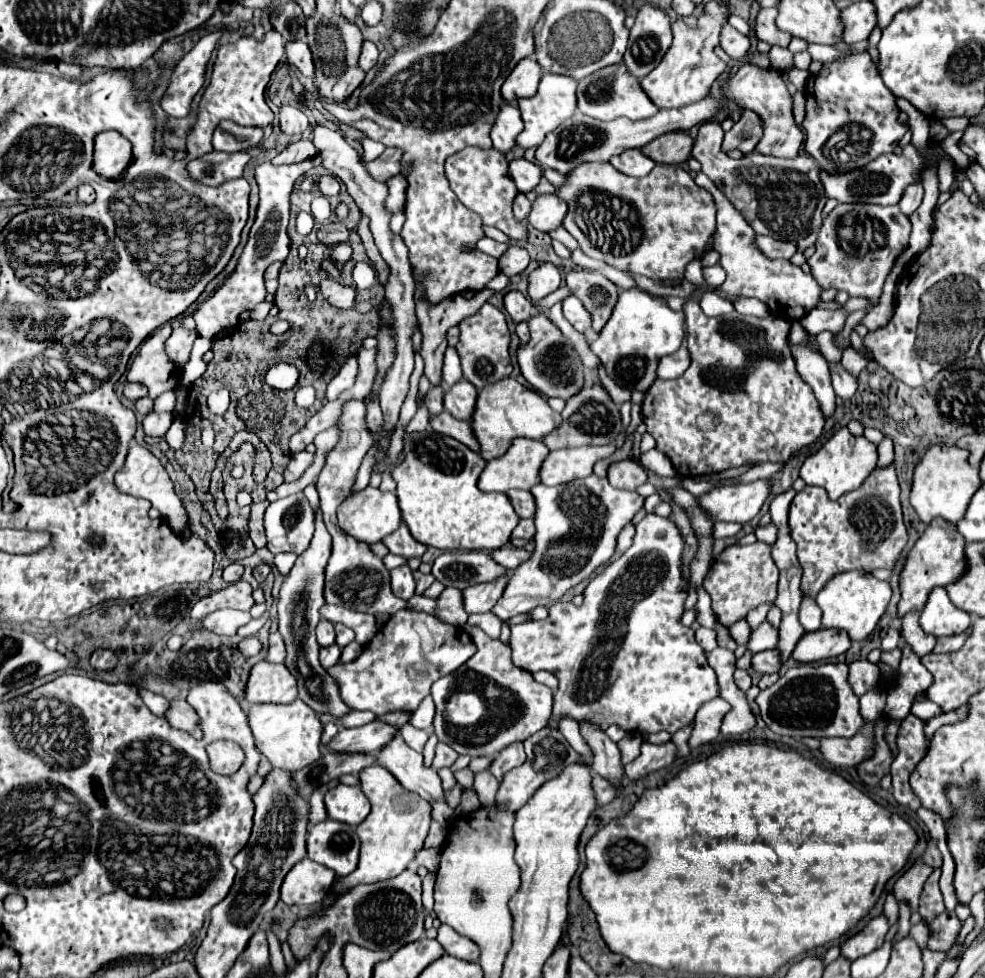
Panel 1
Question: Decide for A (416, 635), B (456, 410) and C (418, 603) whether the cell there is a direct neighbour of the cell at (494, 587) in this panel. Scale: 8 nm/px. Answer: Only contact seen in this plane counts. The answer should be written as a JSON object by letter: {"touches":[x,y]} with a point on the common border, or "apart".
{"A":"apart","B":"apart","C":"apart"}

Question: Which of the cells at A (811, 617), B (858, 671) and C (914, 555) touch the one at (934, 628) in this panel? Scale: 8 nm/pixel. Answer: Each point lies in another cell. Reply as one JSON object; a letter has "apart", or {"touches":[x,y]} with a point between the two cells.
{"A":"apart","B":"apart","C":{"touches":[928,596]}}

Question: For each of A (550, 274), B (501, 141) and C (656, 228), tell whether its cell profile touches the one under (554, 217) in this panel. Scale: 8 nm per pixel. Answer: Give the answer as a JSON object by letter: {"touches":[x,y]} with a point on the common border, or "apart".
{"A":"apart","B":"apart","C":{"touches":[566,204]}}

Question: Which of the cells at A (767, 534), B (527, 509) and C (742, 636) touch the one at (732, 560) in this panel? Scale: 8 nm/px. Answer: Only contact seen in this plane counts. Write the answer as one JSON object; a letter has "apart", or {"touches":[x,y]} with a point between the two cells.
{"A":{"touches":[764,542]},"B":"apart","C":{"touches":[736,621]}}

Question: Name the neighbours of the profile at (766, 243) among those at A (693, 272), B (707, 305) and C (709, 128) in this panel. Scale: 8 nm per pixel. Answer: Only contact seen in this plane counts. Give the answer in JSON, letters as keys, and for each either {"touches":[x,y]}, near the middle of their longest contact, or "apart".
{"A":"apart","B":"apart","C":{"touches":[776,238]}}

